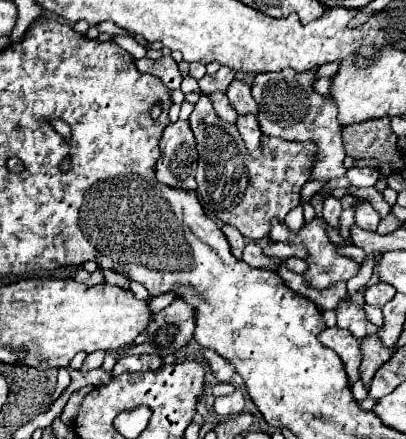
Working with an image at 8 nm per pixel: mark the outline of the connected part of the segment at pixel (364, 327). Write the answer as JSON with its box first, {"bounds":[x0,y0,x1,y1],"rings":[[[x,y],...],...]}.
{"bounds":[336,293,378,341],"rings":[[[356,293],[356,295],[348,295],[346,301],[336,309],[338,311],[338,327],[348,329],[358,341],[362,341],[368,335],[374,335],[378,331],[376,325],[372,325],[364,311],[364,293]]]}

